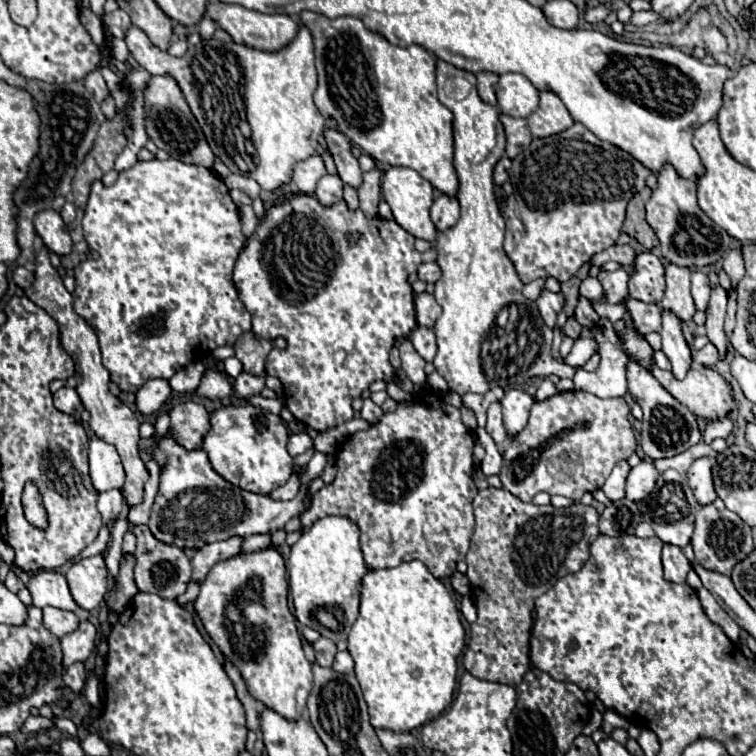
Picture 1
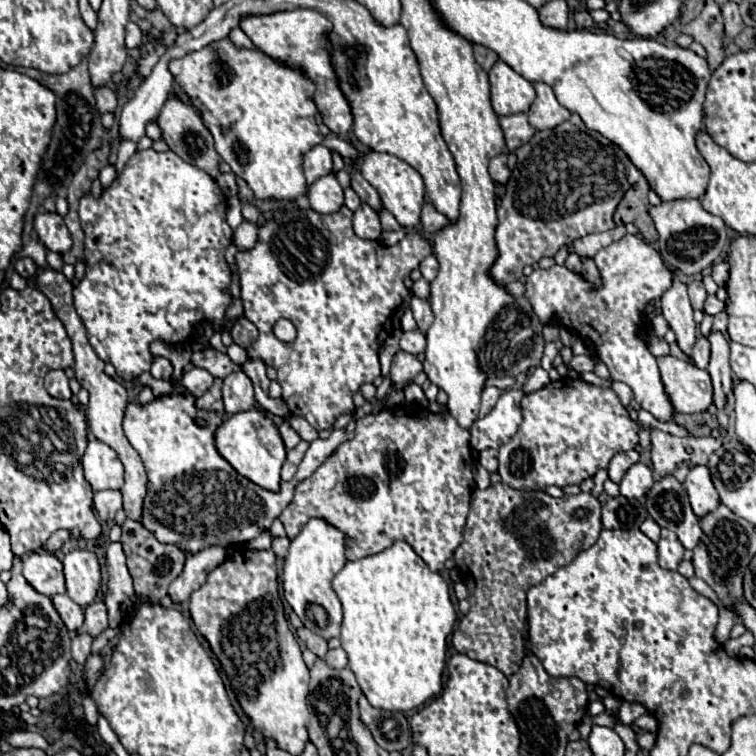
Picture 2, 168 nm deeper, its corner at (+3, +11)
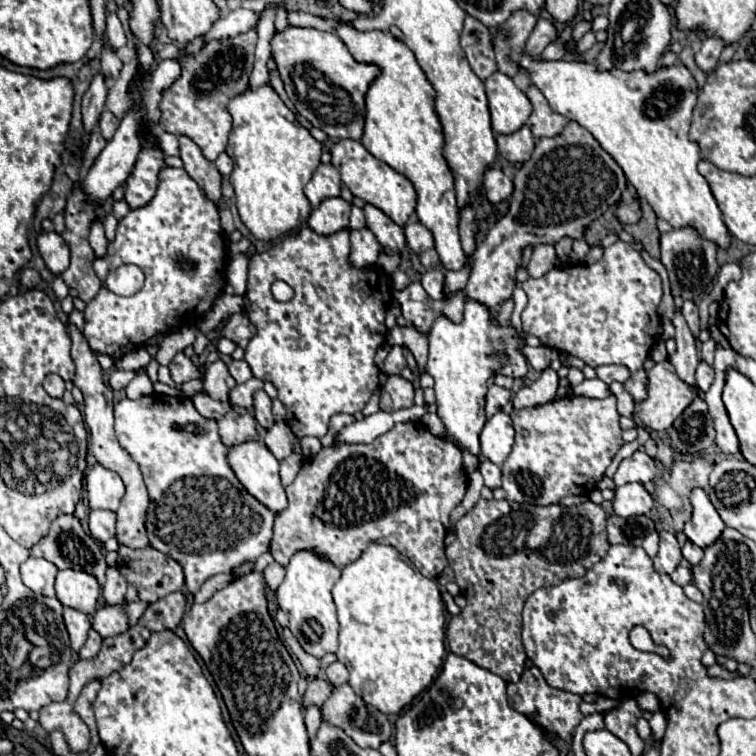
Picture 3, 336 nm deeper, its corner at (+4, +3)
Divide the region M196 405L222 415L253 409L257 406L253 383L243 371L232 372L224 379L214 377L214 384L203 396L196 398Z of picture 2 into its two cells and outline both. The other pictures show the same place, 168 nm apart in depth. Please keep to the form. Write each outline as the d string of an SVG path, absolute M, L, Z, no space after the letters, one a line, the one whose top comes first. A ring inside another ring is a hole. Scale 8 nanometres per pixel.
M243 371L232 372L223 379L222 399L225 415L245 412L257 406L253 383Z
M214 377L214 384L200 398L196 398L196 405L200 409L216 411L225 415L224 402L222 399L223 379Z

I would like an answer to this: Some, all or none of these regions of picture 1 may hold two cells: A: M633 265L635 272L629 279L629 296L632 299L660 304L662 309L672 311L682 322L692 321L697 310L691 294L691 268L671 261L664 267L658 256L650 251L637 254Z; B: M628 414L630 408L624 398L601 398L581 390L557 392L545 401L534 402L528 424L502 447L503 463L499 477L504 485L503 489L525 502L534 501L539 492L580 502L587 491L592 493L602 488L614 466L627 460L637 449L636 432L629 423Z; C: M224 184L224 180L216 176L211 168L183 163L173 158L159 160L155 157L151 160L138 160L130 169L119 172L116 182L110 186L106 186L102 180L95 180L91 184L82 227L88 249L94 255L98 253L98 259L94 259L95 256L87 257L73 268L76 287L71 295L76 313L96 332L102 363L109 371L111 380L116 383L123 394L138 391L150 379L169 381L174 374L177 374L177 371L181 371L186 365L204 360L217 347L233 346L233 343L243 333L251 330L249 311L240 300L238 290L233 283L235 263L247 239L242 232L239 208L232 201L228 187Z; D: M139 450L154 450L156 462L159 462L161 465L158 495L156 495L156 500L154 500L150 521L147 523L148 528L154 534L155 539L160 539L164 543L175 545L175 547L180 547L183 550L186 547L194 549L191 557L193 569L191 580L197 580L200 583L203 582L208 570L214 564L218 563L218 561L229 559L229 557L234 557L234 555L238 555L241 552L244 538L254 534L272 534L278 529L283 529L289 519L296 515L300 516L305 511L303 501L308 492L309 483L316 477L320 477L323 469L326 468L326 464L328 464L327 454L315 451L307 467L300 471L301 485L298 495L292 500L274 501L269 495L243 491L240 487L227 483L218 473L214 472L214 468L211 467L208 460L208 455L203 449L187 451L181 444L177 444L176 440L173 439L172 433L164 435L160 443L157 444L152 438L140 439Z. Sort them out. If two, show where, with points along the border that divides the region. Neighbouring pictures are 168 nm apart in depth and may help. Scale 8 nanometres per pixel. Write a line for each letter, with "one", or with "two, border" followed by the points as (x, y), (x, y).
A: two, border (665, 267), (664, 290), (659, 303)
B: one
C: one
D: two, border (243, 538), (233, 535), (221, 540), (208, 542), (194, 551)

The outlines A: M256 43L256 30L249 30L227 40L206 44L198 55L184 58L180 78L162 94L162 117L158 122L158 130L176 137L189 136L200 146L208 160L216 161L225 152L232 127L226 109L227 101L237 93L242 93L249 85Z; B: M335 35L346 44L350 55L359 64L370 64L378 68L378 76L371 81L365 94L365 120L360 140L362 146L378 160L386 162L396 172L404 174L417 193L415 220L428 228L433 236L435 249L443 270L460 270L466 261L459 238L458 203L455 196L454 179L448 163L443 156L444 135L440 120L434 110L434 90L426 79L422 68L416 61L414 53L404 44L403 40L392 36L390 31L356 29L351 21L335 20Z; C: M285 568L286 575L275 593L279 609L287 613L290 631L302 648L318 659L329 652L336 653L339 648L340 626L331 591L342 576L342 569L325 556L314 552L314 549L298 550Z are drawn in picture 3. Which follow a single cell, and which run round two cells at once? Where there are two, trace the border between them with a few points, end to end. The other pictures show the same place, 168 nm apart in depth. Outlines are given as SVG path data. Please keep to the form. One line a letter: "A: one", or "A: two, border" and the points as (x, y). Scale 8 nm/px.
A: one
B: one
C: one

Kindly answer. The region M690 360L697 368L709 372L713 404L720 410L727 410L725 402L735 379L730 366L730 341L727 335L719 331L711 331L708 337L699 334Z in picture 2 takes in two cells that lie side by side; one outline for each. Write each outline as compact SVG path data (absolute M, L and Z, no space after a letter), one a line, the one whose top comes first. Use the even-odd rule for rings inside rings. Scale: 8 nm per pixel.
M711 331L708 335L710 343L710 362L706 369L713 385L713 404L720 410L727 410L727 395L731 392L734 372L730 366L730 341L727 335L719 331Z
M700 334L698 335L690 360L692 361L692 364L697 366L697 368L708 368L708 364L710 362L710 343L708 337Z

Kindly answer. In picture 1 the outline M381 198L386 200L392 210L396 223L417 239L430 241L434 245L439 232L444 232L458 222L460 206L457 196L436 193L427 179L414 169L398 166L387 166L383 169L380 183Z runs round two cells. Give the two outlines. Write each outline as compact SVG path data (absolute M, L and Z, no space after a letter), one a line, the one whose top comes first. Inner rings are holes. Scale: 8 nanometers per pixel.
M387 166L383 169L380 188L381 198L390 205L392 218L396 220L396 223L413 237L430 241L434 245L439 232L430 217L430 208L437 195L435 188L432 188L432 184L420 176L414 169Z
M438 193L430 208L430 217L438 232L444 232L458 222L460 206L457 196Z

